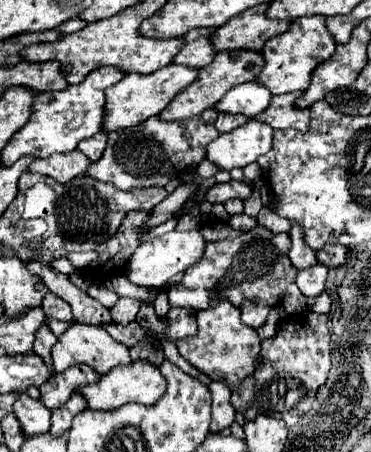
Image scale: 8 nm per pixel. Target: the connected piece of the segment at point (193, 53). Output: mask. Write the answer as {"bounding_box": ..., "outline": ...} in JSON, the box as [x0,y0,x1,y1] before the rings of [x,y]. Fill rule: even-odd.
{"bounding_box":[174,29,216,67],"outline":[[[192,29],[192,33],[186,33],[184,47],[174,57],[174,63],[190,67],[204,67],[212,63],[216,51],[212,49],[212,45],[208,45],[208,33],[212,33],[212,29]]]}

